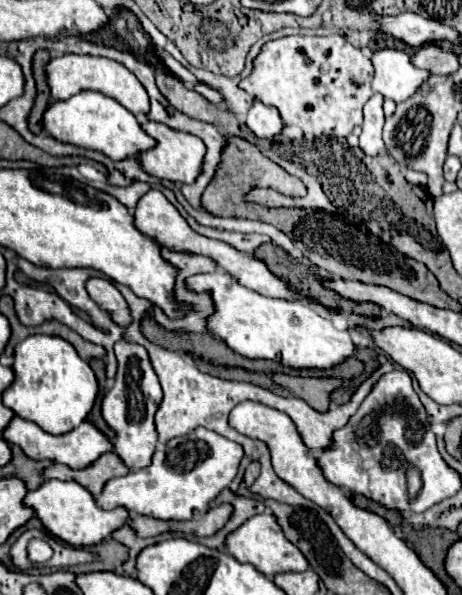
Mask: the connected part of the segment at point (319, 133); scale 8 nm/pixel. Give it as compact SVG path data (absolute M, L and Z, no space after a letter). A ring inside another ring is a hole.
M294 35L276 41L268 41L260 55L254 59L252 73L240 81L240 87L260 99L268 107L280 111L284 125L296 125L304 131L306 139L316 137L346 137L356 125L362 123L362 107L372 97L372 63L362 53L362 49L352 47L340 35L328 37L308 37Z

